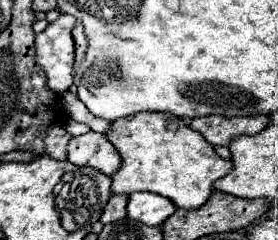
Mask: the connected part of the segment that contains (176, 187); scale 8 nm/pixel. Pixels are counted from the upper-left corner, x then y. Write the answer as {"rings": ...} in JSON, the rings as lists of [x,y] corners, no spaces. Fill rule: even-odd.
{"rings":[[[143,112],[135,118],[111,122],[107,138],[123,158],[123,166],[111,178],[113,194],[145,190],[169,198],[175,208],[197,210],[209,200],[213,182],[227,176],[233,168],[233,162],[217,156],[215,148],[199,136],[199,132],[191,130],[183,120],[163,112]]]}

